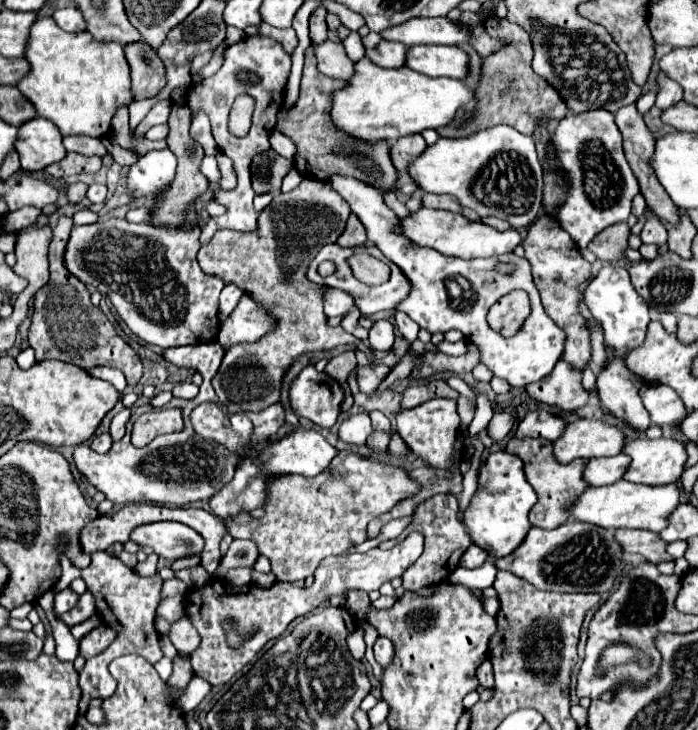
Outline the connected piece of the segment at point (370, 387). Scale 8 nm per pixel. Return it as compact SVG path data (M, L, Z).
M371 364L367 368L357 368L359 390L365 394L373 394L379 388L379 384L387 378L389 372L391 372L391 368L385 364Z

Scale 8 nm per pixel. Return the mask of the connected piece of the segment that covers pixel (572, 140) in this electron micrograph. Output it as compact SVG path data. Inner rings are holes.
M589 110L581 114L567 114L559 120L551 134L551 166L567 174L567 196L553 212L559 226L573 238L579 248L587 244L605 228L627 222L631 214L631 200L639 192L639 184L625 160L621 148L621 132L611 112Z

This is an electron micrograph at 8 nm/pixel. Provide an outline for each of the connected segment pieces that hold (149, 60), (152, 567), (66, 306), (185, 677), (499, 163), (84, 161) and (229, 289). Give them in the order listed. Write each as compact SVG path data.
M143 42L125 46L125 56L131 66L131 94L133 100L155 96L165 88L165 70L153 48Z
M151 554L151 556L147 556L147 560L139 562L135 566L135 572L139 576L153 576L157 572L157 554Z
M55 226L49 242L49 282L33 298L33 316L29 328L29 344L35 350L37 360L63 360L77 364L79 368L91 366L111 366L127 376L127 384L133 386L141 378L141 360L135 350L123 342L101 308L93 306L89 300L89 290L75 276L65 272L61 264L61 252L65 252L65 240L69 238L73 226Z
M177 654L173 662L175 662L173 674L171 674L171 678L167 680L167 684L173 686L173 688L185 688L185 686L189 684L191 676L193 676L193 668L191 668L191 664L189 664L189 658Z
M507 124L473 132L465 138L439 138L421 156L409 162L407 174L429 194L451 194L481 218L497 216L513 228L529 226L543 206L543 168L531 136Z
M69 152L63 160L49 164L43 172L53 176L53 178L69 178L81 172L97 172L101 168L101 158L99 156L81 156L75 152Z
M225 284L223 292L221 292L221 306L219 306L219 316L221 320L225 320L225 316L229 316L229 312L233 312L233 308L237 306L237 300L241 298L243 290L237 288L235 284Z

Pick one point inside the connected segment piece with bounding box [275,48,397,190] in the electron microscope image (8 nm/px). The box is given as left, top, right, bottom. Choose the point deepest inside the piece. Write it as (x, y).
(323, 151)

